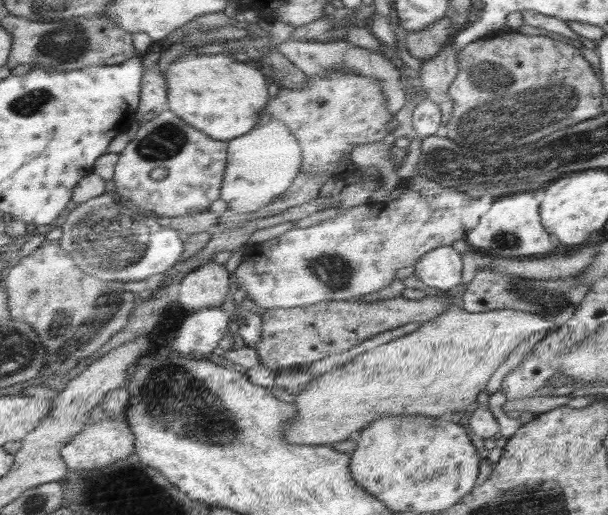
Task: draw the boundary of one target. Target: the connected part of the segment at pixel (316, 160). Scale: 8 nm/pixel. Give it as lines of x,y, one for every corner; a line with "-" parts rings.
334,72
323,78
307,77
307,80
307,85
302,88
278,91
276,97
269,99
253,128
281,120
299,139
303,153
301,172
334,177
333,169
341,160
350,157
351,144
381,142
389,134
387,122
394,119
395,113
391,113
387,107
377,79

